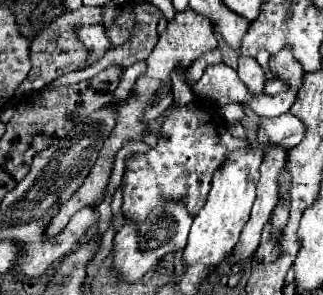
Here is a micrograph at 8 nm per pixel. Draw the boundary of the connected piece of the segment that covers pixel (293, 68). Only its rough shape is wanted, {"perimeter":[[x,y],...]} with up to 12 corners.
{"perimeter":[[282,47],[268,67],[288,89],[300,91],[304,69],[292,49]]}

